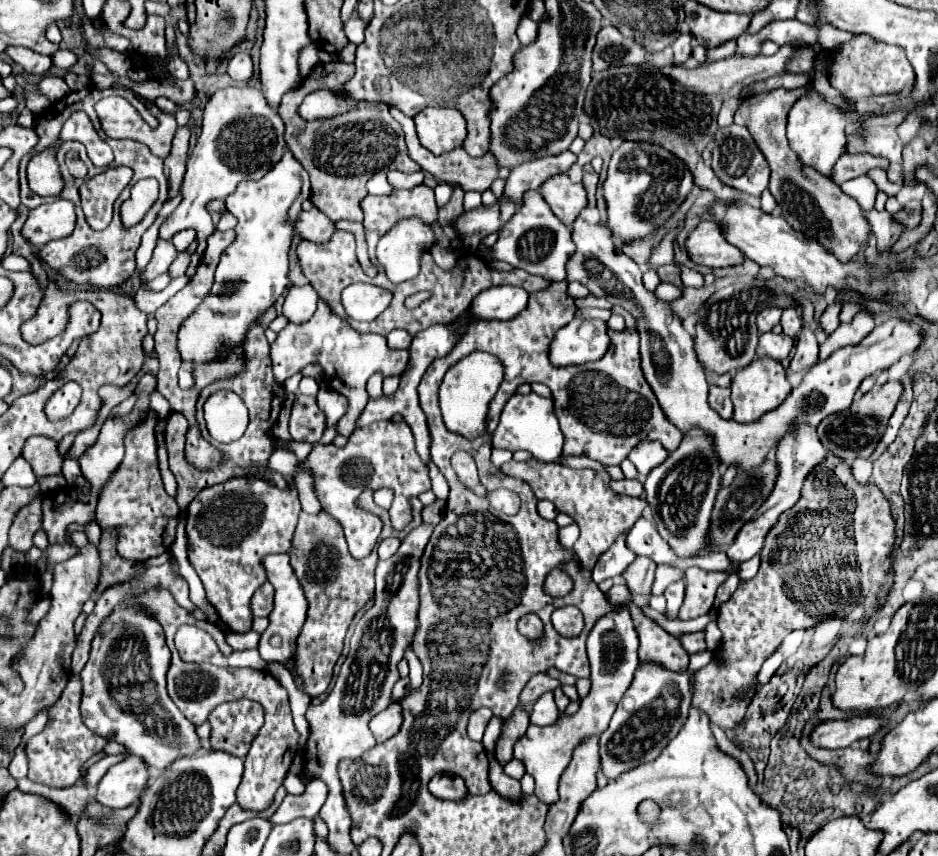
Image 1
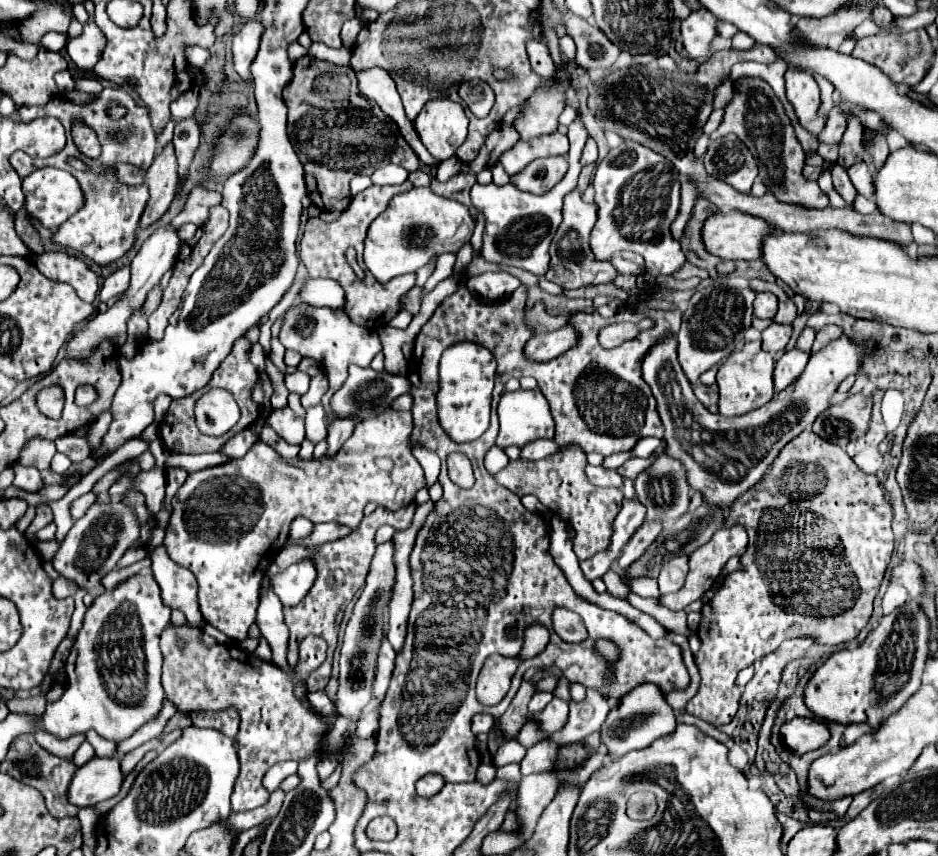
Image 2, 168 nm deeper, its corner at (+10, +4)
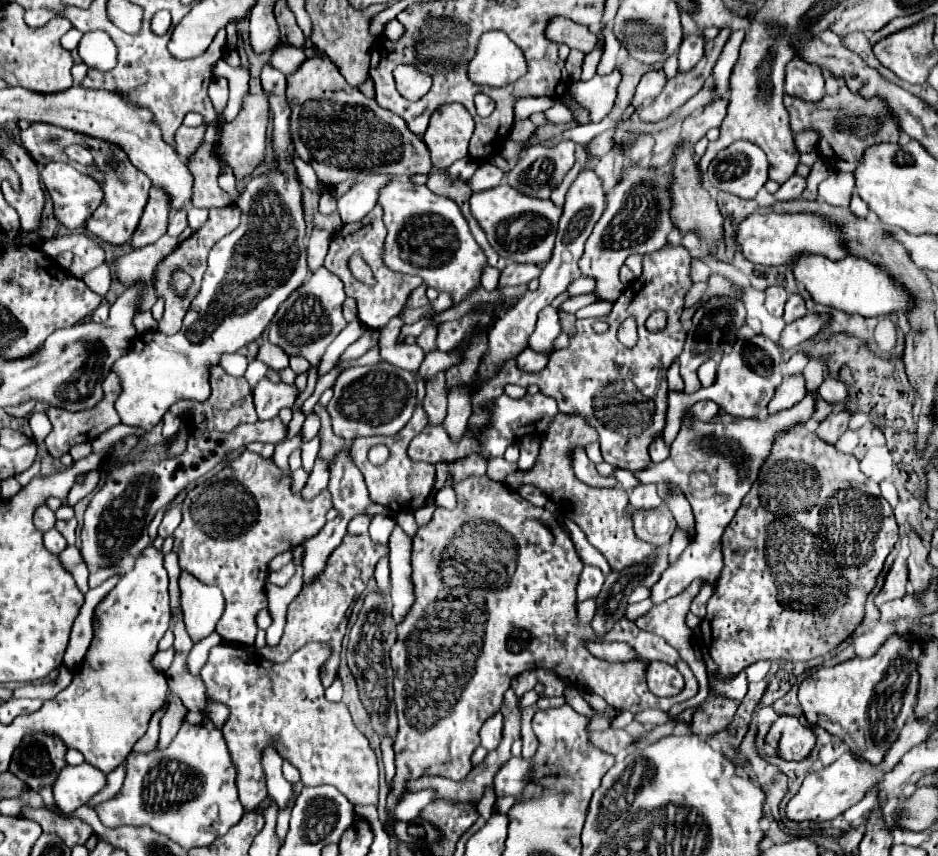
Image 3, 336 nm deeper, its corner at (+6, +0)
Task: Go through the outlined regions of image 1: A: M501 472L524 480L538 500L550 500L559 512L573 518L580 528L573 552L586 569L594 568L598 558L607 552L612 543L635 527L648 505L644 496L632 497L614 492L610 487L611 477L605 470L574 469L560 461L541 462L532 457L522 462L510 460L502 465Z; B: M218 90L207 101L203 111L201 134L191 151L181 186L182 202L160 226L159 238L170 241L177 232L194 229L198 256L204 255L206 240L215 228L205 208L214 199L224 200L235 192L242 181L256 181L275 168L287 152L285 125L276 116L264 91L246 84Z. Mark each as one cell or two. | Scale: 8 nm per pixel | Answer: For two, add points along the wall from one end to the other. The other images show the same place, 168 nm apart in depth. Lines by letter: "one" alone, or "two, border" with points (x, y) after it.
A: one
B: one

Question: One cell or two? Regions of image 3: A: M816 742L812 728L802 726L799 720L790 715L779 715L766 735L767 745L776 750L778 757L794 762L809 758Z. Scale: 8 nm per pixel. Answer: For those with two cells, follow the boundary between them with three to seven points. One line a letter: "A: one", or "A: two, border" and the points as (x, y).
A: one

